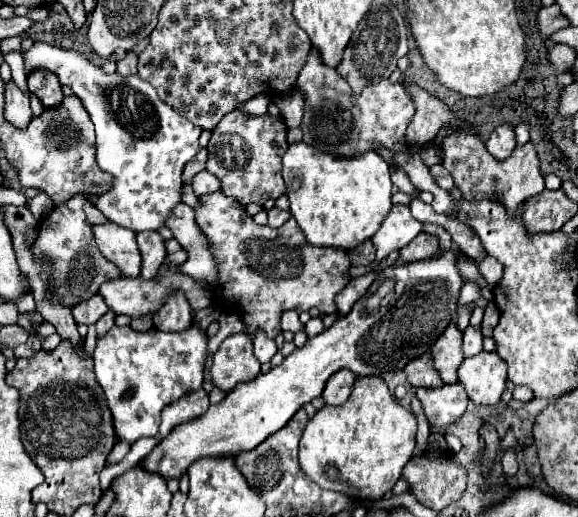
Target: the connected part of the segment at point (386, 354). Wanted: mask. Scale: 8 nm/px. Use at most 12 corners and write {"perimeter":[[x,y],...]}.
{"perimeter":[[458,254],[382,270],[322,334],[140,462],[178,478],[286,426],[342,368],[402,370],[452,322]]}

